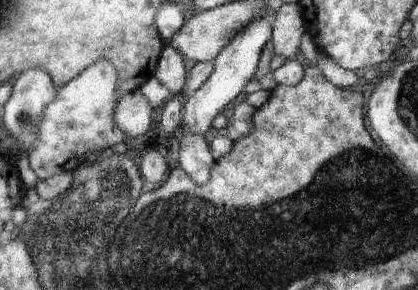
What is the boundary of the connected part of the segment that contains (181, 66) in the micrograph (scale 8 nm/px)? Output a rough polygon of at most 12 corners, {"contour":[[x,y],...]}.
{"contour":[[172,44],[159,55],[155,77],[184,92],[186,63]]}

